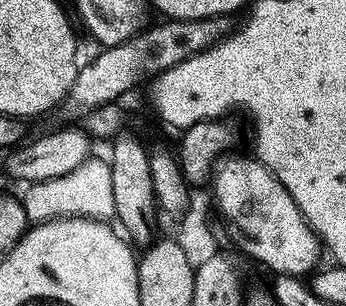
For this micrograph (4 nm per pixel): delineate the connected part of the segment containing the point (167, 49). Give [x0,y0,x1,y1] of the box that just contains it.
[66,16,234,114]

